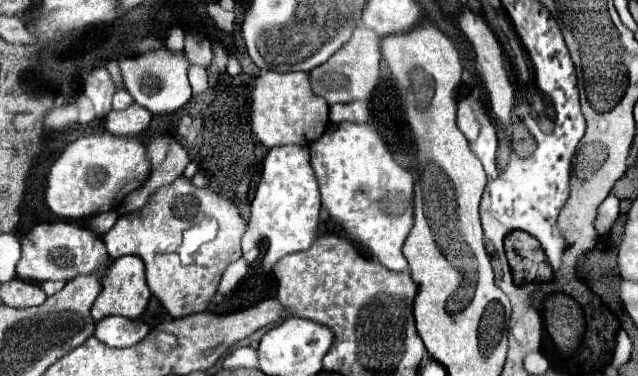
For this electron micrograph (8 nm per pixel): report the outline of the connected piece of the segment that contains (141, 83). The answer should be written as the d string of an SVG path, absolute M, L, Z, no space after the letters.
M166 47L146 51L136 57L128 57L120 61L120 73L124 79L124 85L128 93L134 97L134 101L142 107L146 107L152 113L174 113L184 103L190 101L192 89L188 83L188 67L190 61L186 59L184 51L168 51Z

